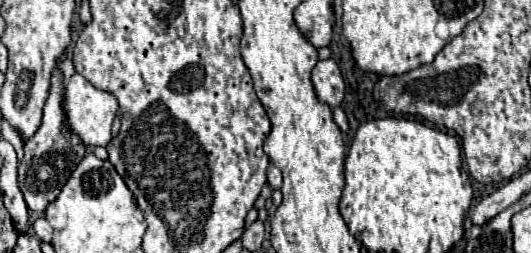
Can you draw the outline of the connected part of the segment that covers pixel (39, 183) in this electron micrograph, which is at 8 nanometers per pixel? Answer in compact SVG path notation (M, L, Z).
M56 70L52 76L52 88L50 88L46 106L44 106L42 124L40 124L38 132L26 142L24 156L18 164L20 192L24 194L24 200L34 214L42 214L46 210L46 206L50 202L54 202L54 198L58 198L58 194L60 194L62 186L66 184L66 180L70 178L74 166L78 166L78 162L84 158L84 144L80 142L78 136L70 134L64 126L62 94L64 94L62 76L60 76L60 70Z

